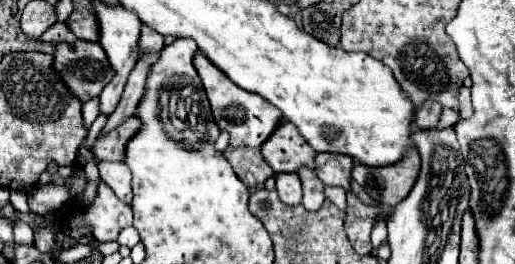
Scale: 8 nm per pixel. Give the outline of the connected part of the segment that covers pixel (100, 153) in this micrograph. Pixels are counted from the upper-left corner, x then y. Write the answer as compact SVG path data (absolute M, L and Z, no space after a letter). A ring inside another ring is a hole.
M135 116L127 118L119 128L107 132L107 134L99 134L91 152L97 160L109 160L109 162L123 162L123 150L127 140L135 134L135 130L139 128L139 122Z

